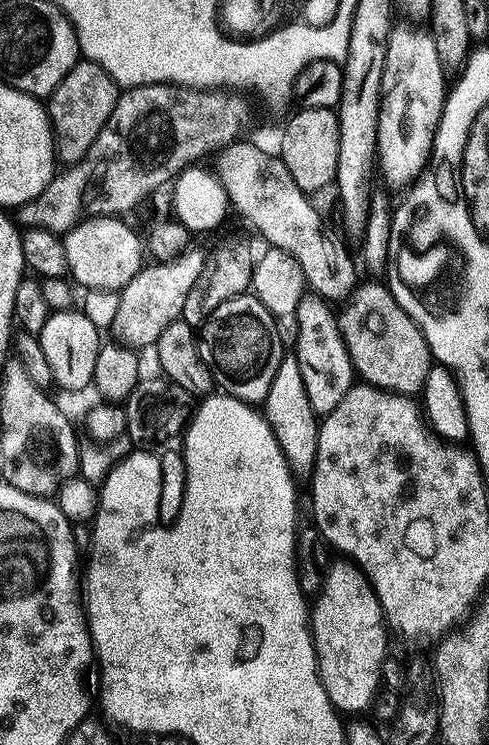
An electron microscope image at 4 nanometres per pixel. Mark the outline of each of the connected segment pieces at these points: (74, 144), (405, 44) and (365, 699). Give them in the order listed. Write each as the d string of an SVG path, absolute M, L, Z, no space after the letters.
M86 59L77 62L66 74L66 78L58 82L52 95L47 97L46 111L48 121L52 124L56 158L61 165L76 164L90 150L90 146L94 146L94 138L102 134L102 126L106 126L114 110L117 95L118 86L110 78L110 74L106 74L102 66Z
M393 23L384 41L376 154L379 175L381 172L388 184L409 185L423 171L432 148L436 123L444 109L446 65L438 58L431 31L421 28Z
M351 562L333 563L328 569L328 581L324 583L324 591L315 597L310 608L310 627L312 641L316 647L316 661L322 678L322 686L326 686L326 694L330 702L341 714L347 712L364 712L373 707L376 697L381 691L380 675L384 672L384 659L388 656L388 636L390 629L384 618L384 611L364 576L364 571Z

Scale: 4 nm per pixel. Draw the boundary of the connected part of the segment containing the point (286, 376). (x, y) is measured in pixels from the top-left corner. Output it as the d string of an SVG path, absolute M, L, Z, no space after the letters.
M285 354L282 358L278 374L274 374L274 382L270 382L270 390L262 401L262 411L274 430L288 463L297 473L311 473L316 461L320 426L316 412L310 406L310 398L306 398L306 386L302 386L302 370L298 370L296 355Z

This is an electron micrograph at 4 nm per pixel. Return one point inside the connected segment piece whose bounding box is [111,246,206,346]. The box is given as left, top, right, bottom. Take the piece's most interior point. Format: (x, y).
(152, 299)

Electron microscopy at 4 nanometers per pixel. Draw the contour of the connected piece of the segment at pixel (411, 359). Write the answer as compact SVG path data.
M357 283L352 292L343 301L340 316L338 312L338 331L340 339L344 341L344 349L348 351L348 357L352 363L352 371L365 384L373 384L381 388L383 392L396 392L400 396L415 397L421 391L426 382L426 374L432 369L434 363L432 352L428 349L426 338L422 330L398 306L394 294L388 289L387 283L363 284Z

